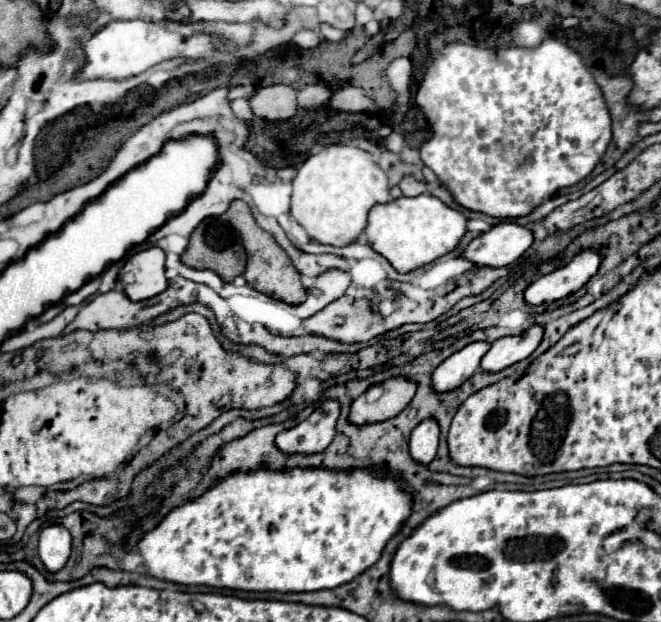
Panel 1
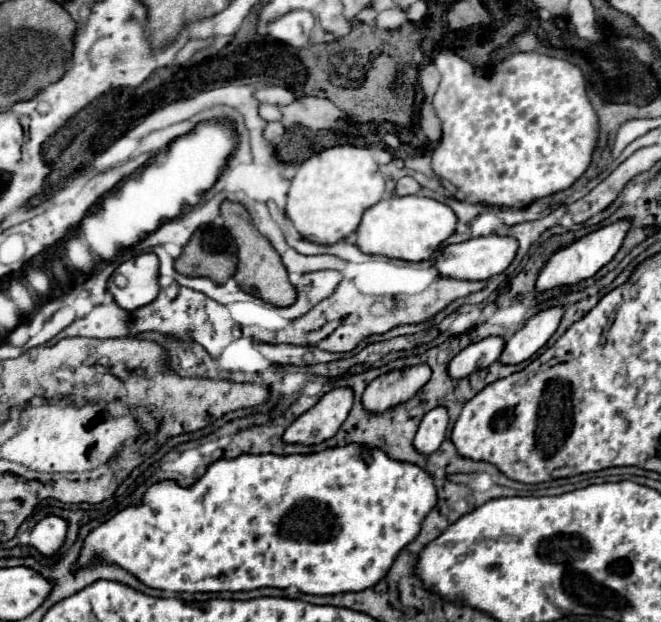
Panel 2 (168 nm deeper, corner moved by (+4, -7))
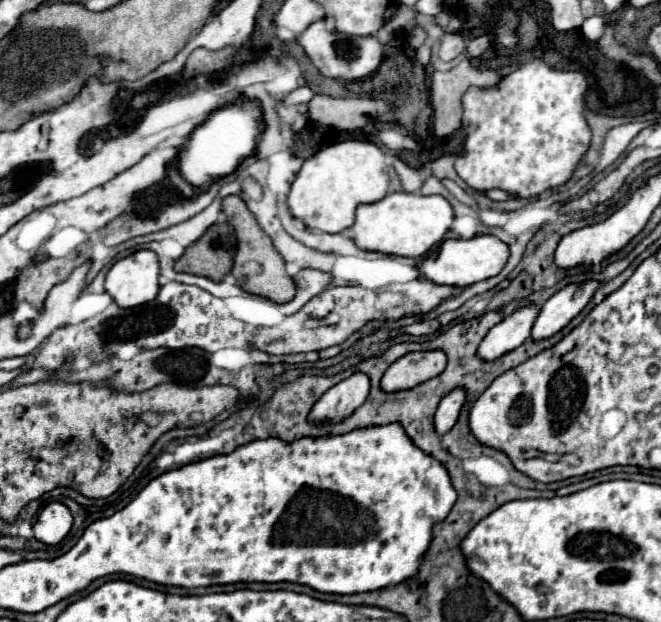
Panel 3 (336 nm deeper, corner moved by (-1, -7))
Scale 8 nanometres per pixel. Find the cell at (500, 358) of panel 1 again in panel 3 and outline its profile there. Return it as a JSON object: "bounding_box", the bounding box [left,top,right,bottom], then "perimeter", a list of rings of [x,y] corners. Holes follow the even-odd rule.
{"bounding_box":[530,281,598,341],"perimeter":[[[586,281],[580,285],[568,285],[560,289],[556,295],[552,295],[540,309],[534,325],[530,339],[532,341],[542,341],[546,337],[556,335],[562,331],[590,301],[594,291],[598,289],[596,281]]]}

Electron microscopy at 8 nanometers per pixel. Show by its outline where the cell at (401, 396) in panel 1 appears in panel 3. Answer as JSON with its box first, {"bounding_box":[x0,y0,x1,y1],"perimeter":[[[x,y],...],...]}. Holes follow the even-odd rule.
{"bounding_box":[382,351,446,393],"perimeter":[[[442,351],[408,353],[386,369],[382,377],[382,389],[386,389],[386,393],[414,389],[416,385],[432,377],[438,377],[438,373],[442,373],[444,367],[446,367],[446,355]]]}

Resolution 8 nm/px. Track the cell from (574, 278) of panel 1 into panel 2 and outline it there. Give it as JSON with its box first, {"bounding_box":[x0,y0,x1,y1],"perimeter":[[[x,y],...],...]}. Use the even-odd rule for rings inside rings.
{"bounding_box":[537,219,631,291],"perimeter":[[[619,219],[611,225],[605,225],[605,227],[599,227],[597,231],[581,237],[579,241],[573,241],[571,245],[559,249],[557,253],[553,253],[553,257],[547,261],[547,265],[543,267],[543,271],[539,273],[539,279],[537,279],[537,291],[547,291],[547,289],[553,289],[557,285],[571,285],[571,283],[577,283],[581,279],[587,279],[587,277],[593,277],[603,265],[607,265],[615,253],[619,251],[627,231],[631,227],[631,221],[629,219]]]}

